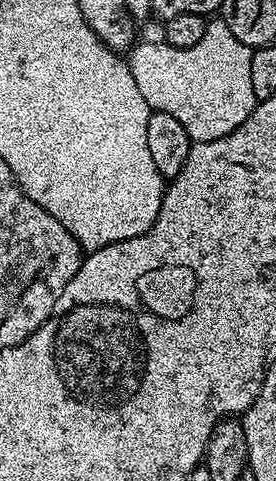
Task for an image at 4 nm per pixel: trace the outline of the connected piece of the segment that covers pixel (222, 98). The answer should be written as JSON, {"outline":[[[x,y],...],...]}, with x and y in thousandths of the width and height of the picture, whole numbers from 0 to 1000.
{"outline":[[[768,40],[743,50],[732,81],[685,102],[649,102],[605,89],[562,94],[551,85],[482,91],[457,125],[486,156],[486,173],[500,189],[514,189],[514,206],[529,206],[540,229],[601,239],[630,239],[659,264],[674,264],[674,281],[696,295],[772,293],[833,281],[928,229],[935,216],[920,198],[920,179],[906,175],[906,123],[917,96],[848,81],[848,64],[819,56],[808,42]]]}

